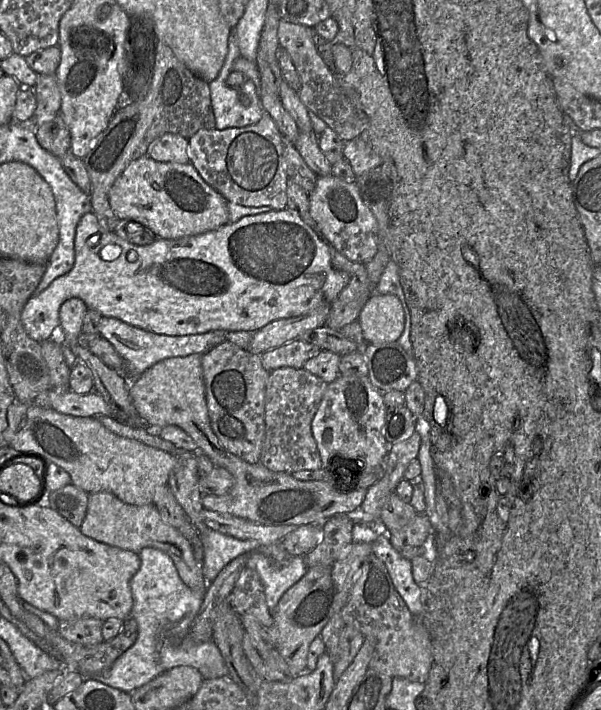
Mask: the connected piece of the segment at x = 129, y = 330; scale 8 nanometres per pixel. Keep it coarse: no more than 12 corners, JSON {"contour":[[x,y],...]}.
{"contour":[[112,317],[100,335],[134,380],[157,362],[200,354],[213,331],[167,336]]}

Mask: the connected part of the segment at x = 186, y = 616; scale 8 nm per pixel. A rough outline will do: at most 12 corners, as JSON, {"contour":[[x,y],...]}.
{"contour":[[145,547],[130,581],[137,639],[90,678],[131,694],[177,666],[227,676],[191,624],[203,593]]}

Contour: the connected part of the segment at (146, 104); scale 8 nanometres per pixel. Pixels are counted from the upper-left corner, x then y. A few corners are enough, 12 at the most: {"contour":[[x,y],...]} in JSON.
{"contour":[[167,45],[142,94],[118,106],[82,159],[91,212],[120,220],[113,183],[166,133],[216,129],[209,85]]}

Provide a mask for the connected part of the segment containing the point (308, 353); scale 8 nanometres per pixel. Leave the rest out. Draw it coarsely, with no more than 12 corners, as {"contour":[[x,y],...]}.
{"contour":[[296,339],[262,353],[269,372],[300,369],[321,351]]}

